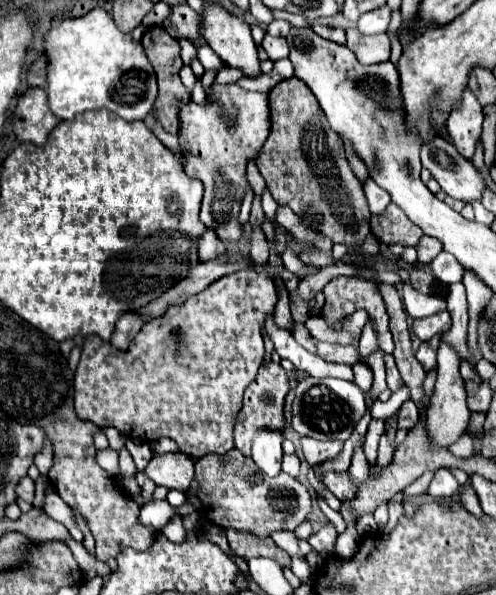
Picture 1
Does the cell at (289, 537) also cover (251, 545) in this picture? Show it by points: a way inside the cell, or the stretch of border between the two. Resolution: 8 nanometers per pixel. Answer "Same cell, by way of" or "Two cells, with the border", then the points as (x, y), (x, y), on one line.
Two cells, with the border (271, 537), (275, 541), (275, 544), (279, 546), (279, 548), (282, 548), (285, 552), (287, 552), (288, 557), (292, 557)

